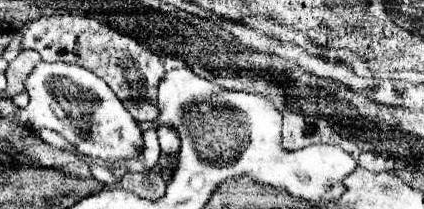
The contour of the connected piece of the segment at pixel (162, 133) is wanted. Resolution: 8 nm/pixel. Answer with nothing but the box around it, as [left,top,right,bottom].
[157,125,179,167]

